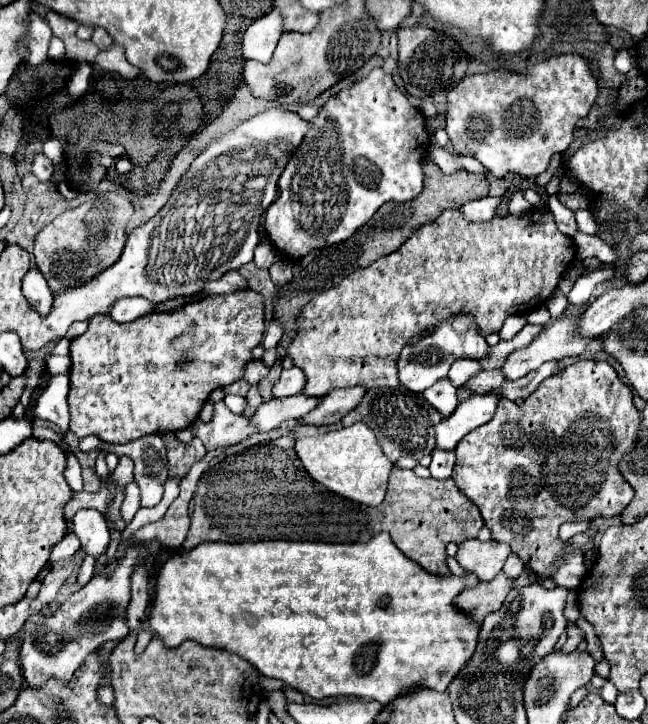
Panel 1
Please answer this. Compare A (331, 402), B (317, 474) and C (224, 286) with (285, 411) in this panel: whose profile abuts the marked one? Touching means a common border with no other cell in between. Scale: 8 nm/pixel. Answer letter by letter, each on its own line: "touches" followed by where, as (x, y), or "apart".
A: touches (311, 409)
B: apart
C: apart

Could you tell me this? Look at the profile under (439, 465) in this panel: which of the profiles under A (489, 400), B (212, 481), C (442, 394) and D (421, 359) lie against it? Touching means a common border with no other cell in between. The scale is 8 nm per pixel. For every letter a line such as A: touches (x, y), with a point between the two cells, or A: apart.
A: touches (445, 449)
B: touches (439, 479)
C: apart
D: apart

